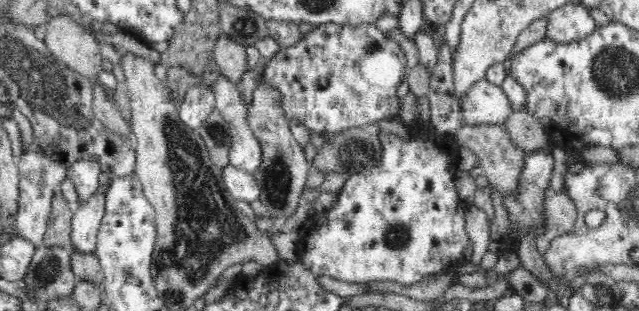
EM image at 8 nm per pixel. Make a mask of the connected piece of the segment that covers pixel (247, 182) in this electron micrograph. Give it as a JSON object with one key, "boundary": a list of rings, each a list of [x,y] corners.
{"boundary":[[[229,164],[220,170],[231,199],[248,203],[260,199],[260,188],[254,174]]]}

